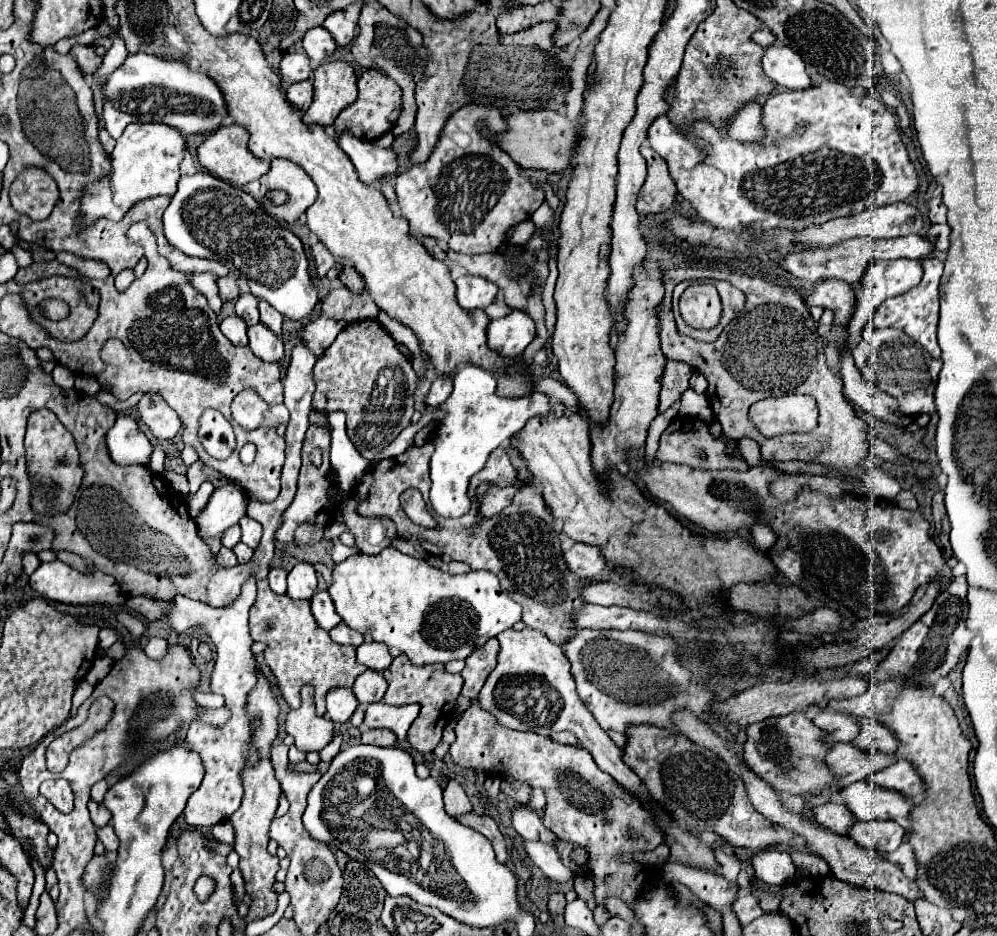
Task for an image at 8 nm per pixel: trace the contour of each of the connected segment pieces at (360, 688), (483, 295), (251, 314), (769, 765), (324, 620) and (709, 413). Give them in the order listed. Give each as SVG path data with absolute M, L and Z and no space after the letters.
M365 670L361 676L357 676L351 690L361 704L373 704L383 700L387 692L387 682L383 680L383 674L375 670Z
M465 274L465 276L457 278L455 286L457 286L457 300L465 310L487 308L495 300L497 290L499 290L487 278L479 278L473 274Z
M245 294L235 304L235 314L247 322L247 326L259 324L259 310L257 310L257 298L253 294Z
M803 712L765 718L763 722L747 726L747 740L743 744L745 760L753 772L761 772L777 792L805 796L805 792L817 792L817 788L833 786L833 776L829 776L821 764L821 756L825 756L833 744L825 744L823 736L825 732L819 732Z
M317 592L311 598L311 608L313 608L313 616L317 620L317 624L325 630L335 628L341 622L341 616L337 616L335 608L333 608L333 600L329 596L329 592Z
M685 390L681 400L679 400L679 410L677 410L679 416L693 416L693 418L699 418L703 420L705 424L711 424L713 422L713 410L709 406L709 398L703 396L703 394L697 394L695 390Z

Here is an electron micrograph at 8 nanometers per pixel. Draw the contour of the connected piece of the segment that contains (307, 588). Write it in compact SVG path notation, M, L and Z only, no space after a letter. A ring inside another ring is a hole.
M299 562L291 572L289 572L289 588L287 596L293 600L309 600L317 592L317 572L313 564Z

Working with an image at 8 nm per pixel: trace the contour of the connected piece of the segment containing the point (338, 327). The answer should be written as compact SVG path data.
M317 316L315 320L311 320L303 332L301 332L301 342L315 354L315 356L323 356L323 352L335 342L337 334L345 328L345 320L333 320L327 316Z

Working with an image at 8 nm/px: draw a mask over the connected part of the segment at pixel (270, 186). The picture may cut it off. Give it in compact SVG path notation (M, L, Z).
M271 160L271 170L261 176L261 206L271 214L293 224L315 200L315 182L291 160Z

